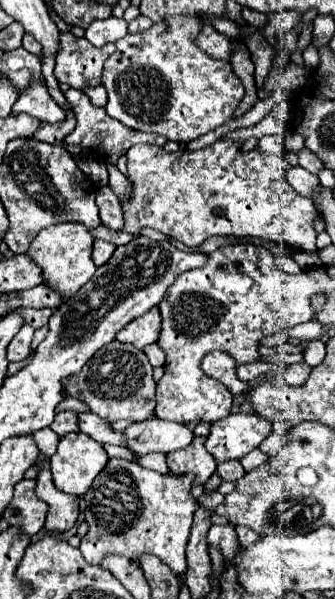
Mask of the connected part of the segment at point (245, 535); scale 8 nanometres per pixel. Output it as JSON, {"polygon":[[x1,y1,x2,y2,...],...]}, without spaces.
{"polygon":[[235,526,235,532,239,536,241,546,253,546,261,540,261,534,257,534,257,532,253,532,251,528,245,528,245,526]]}

